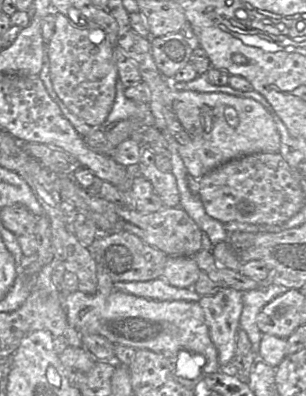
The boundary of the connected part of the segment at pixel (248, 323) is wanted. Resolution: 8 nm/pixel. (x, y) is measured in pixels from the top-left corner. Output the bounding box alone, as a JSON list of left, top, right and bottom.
[240,283,286,356]

